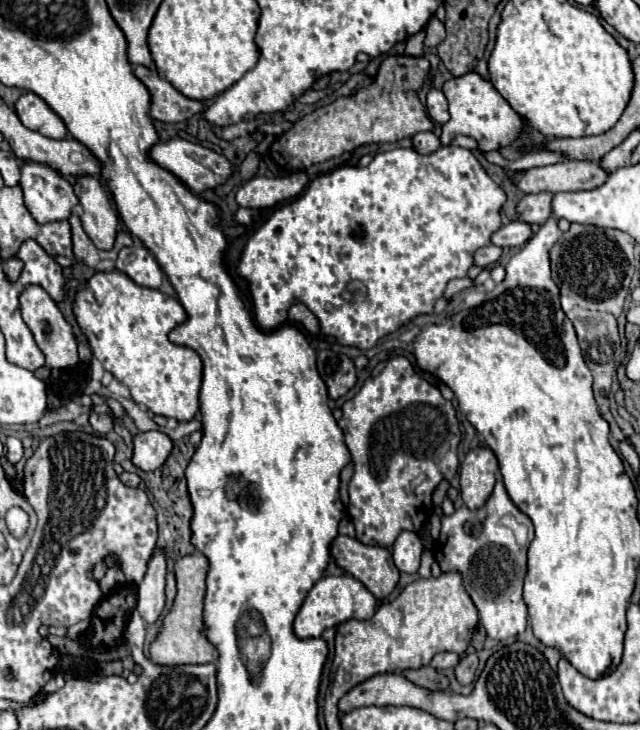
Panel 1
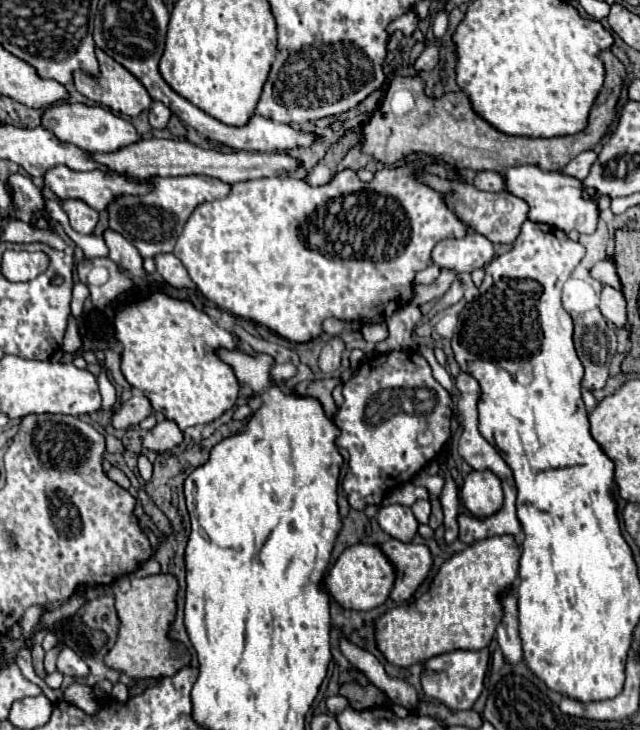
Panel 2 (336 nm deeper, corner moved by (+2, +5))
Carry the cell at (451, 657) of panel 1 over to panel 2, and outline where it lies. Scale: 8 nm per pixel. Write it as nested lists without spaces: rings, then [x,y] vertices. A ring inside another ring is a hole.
[[[488,648],[478,650],[478,652],[454,650],[454,652],[446,652],[446,654],[428,658],[424,662],[424,672],[420,676],[422,690],[426,696],[444,702],[452,712],[470,710],[484,690],[484,678],[488,672],[488,662],[490,662]]]

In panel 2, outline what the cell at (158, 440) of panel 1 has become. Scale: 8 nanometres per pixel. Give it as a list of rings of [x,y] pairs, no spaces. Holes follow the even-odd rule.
[[[172,420],[158,422],[152,430],[148,430],[144,434],[144,448],[154,450],[154,452],[172,450],[180,442],[182,442],[182,432],[180,432],[178,424],[172,422]]]

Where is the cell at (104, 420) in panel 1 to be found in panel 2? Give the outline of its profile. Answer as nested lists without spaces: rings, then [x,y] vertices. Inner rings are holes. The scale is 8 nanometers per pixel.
[[[134,394],[130,400],[122,404],[122,408],[116,414],[112,414],[112,424],[114,428],[130,428],[130,426],[140,424],[152,412],[154,410],[152,410],[150,400],[142,394]]]

